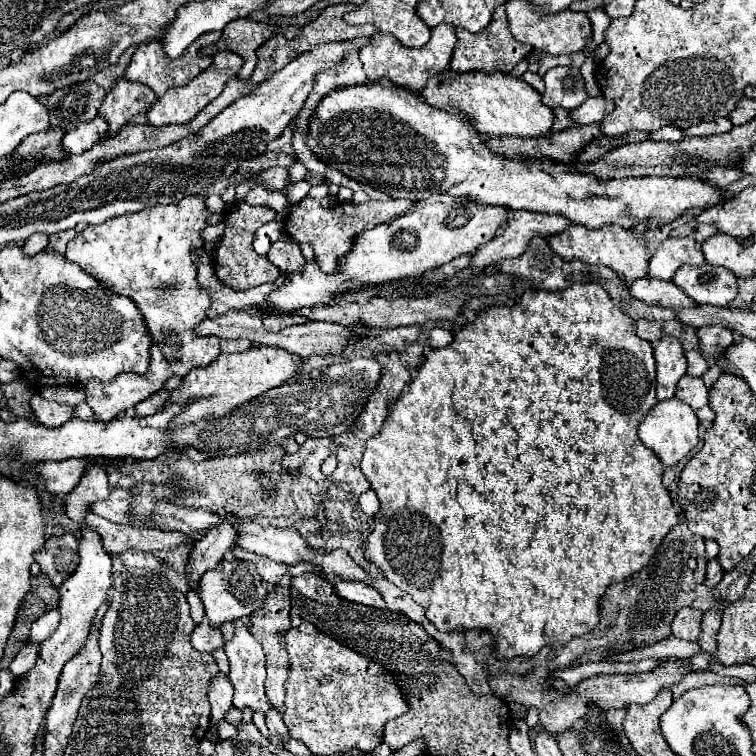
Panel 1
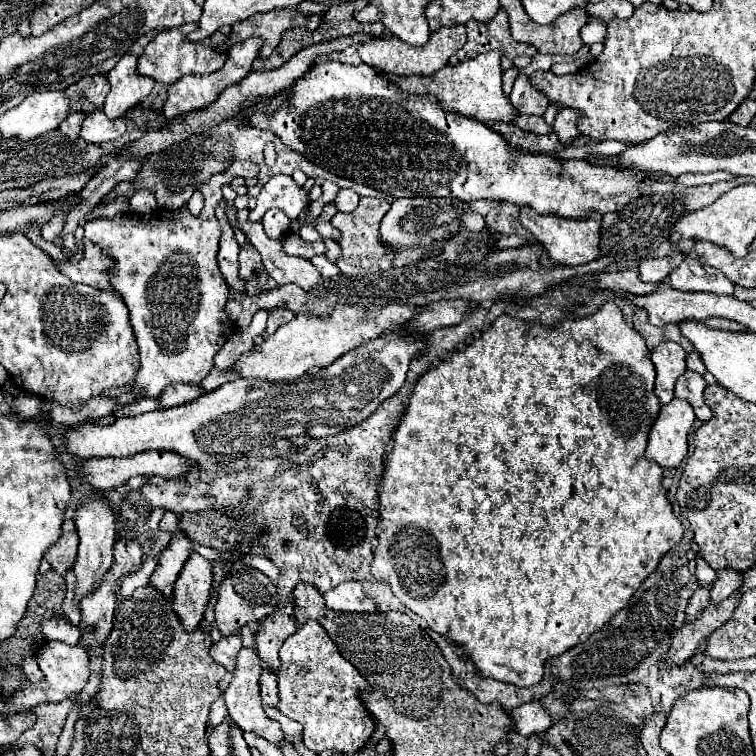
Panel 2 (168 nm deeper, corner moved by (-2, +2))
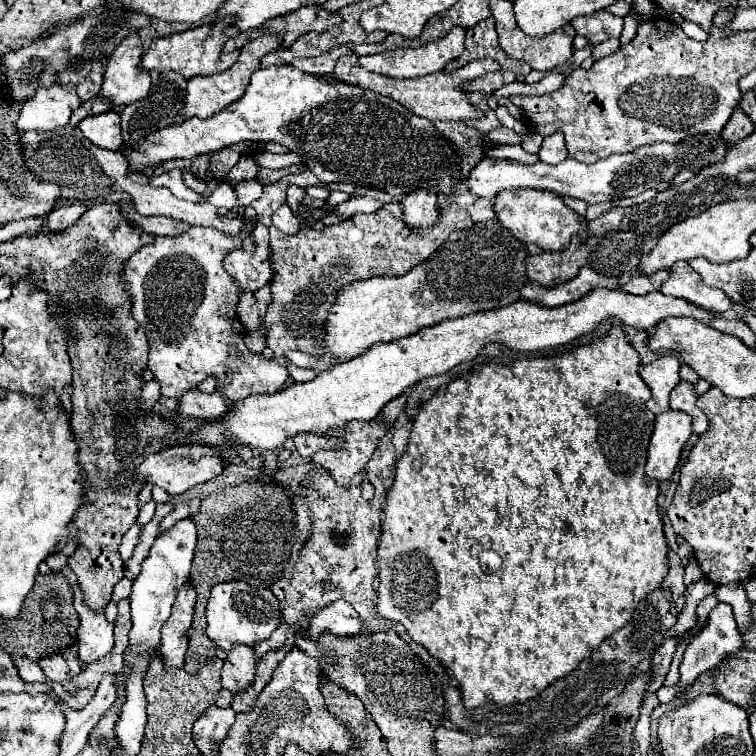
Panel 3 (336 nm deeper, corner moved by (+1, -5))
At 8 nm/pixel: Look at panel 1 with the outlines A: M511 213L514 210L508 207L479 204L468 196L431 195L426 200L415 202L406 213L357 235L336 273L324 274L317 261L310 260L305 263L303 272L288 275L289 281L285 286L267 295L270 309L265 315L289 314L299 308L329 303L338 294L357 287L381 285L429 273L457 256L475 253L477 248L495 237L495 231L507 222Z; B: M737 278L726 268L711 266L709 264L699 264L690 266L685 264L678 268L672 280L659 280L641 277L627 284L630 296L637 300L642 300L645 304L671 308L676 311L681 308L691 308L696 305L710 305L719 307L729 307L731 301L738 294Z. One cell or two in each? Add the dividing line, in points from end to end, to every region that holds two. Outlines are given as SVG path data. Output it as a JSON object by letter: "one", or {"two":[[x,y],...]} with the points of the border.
{"A":"one","B":{"two":[[672,280],[684,293],[695,305]]}}

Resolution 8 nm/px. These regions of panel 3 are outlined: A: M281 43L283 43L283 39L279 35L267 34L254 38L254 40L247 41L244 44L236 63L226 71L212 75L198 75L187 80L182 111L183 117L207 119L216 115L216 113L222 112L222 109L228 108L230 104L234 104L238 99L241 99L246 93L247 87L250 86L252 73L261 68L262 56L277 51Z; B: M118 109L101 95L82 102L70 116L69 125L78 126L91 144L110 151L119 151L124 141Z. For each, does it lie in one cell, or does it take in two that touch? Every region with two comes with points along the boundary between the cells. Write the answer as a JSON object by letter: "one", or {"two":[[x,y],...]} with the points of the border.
{"A":"one","B":{"two":[[115,109],[86,116],[78,125]]}}

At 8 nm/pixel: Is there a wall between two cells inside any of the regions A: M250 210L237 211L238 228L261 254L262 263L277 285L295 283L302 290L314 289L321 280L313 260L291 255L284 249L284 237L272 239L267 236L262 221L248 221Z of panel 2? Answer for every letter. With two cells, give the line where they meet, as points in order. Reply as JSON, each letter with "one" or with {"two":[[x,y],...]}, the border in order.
{"A":"one"}

